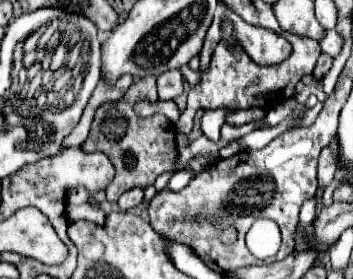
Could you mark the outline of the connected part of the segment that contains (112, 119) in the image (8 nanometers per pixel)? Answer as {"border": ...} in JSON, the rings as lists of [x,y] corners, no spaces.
{"border":[[[155,77],[137,79],[129,87],[129,91],[125,93],[123,99],[103,103],[95,111],[89,137],[81,145],[81,149],[85,149],[85,151],[101,151],[101,153],[105,153],[111,159],[113,167],[115,167],[115,177],[105,189],[107,201],[117,201],[121,193],[125,193],[125,191],[129,191],[133,187],[147,187],[161,173],[171,171],[173,163],[177,159],[177,145],[173,141],[173,137],[175,137],[173,123],[163,115],[153,115],[149,119],[139,119],[135,115],[135,111],[133,111],[133,105],[141,97],[157,99]]]}

